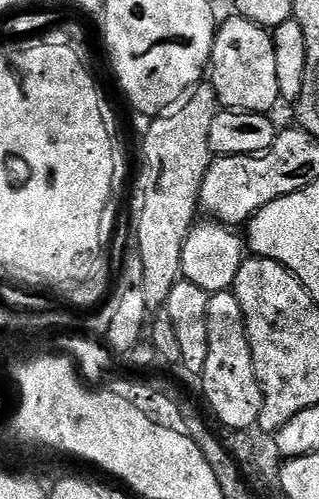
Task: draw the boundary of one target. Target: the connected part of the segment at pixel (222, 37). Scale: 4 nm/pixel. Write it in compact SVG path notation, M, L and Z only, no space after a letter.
M229 16L225 24L223 21L217 27L212 47L210 83L216 91L216 99L228 110L271 113L271 108L281 103L272 33L241 16Z

